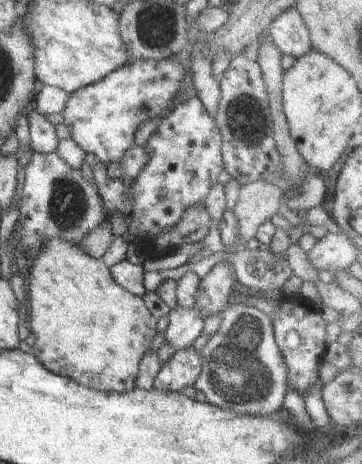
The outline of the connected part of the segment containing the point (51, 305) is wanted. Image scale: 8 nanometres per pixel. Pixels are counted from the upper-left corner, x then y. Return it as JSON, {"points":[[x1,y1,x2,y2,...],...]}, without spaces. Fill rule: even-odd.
{"points":[[52,238,48,240,45,248,38,254,38,257,34,260,33,266,30,270,29,286,26,287,28,293,27,306,30,310,30,325,29,329,35,334,37,340,36,349,32,353,36,356,36,360,39,361,47,370,52,373,67,377,74,380,77,384,89,387,96,391,107,391,112,393,120,393,128,390,133,390,136,387,135,379,139,370,140,360,144,357,144,354,150,349,151,341,157,332,157,318,151,315,151,312,145,306,143,299,140,296,127,292,124,288,121,288,115,279,112,277,110,268,103,263,102,259,91,258,88,254,85,254,79,246,73,243,67,242,60,238]]}

